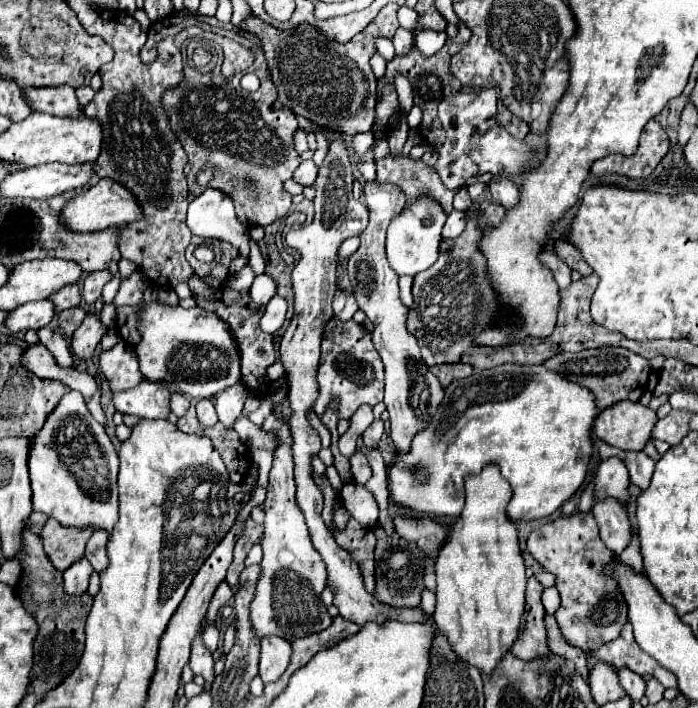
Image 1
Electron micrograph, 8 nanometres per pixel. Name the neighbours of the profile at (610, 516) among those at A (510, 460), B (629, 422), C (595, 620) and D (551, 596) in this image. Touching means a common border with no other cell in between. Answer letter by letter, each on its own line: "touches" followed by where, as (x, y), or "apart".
A: apart
B: apart
C: touches (600, 536)
D: apart

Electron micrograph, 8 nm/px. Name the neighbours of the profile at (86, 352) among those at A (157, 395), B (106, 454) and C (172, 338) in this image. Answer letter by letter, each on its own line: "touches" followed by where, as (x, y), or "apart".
A: apart
B: apart
C: apart

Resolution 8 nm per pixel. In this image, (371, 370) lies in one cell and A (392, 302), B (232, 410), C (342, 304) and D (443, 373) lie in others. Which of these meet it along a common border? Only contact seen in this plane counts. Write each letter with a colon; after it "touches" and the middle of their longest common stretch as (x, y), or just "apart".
A: touches (381, 362)
B: apart
C: touches (341, 319)
D: apart

